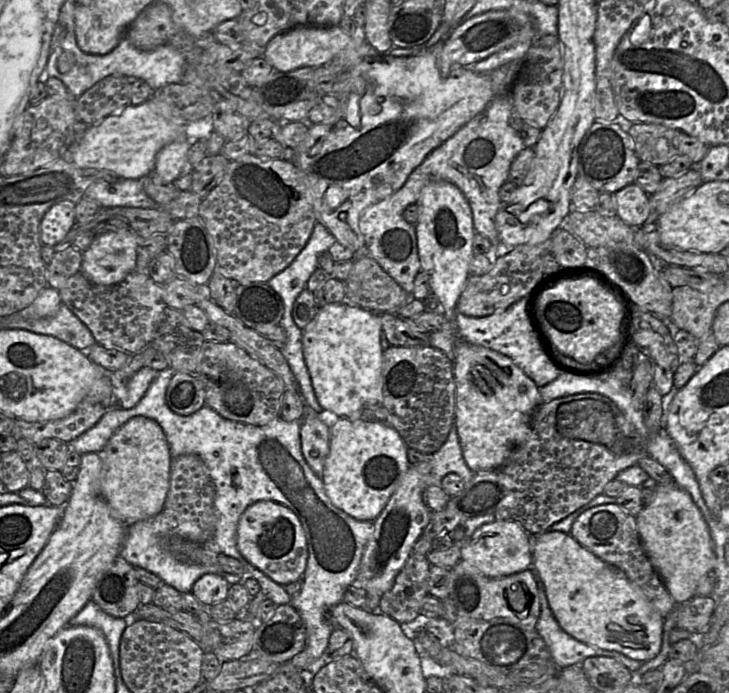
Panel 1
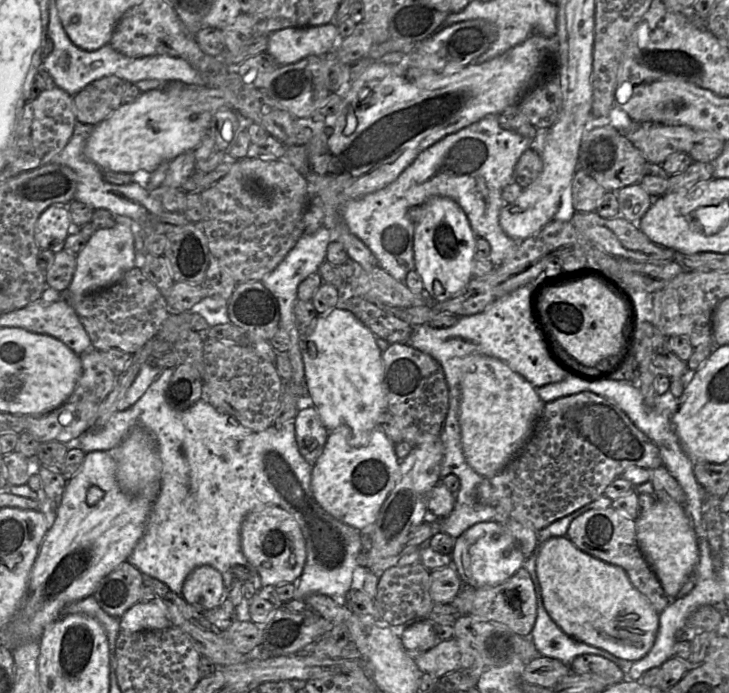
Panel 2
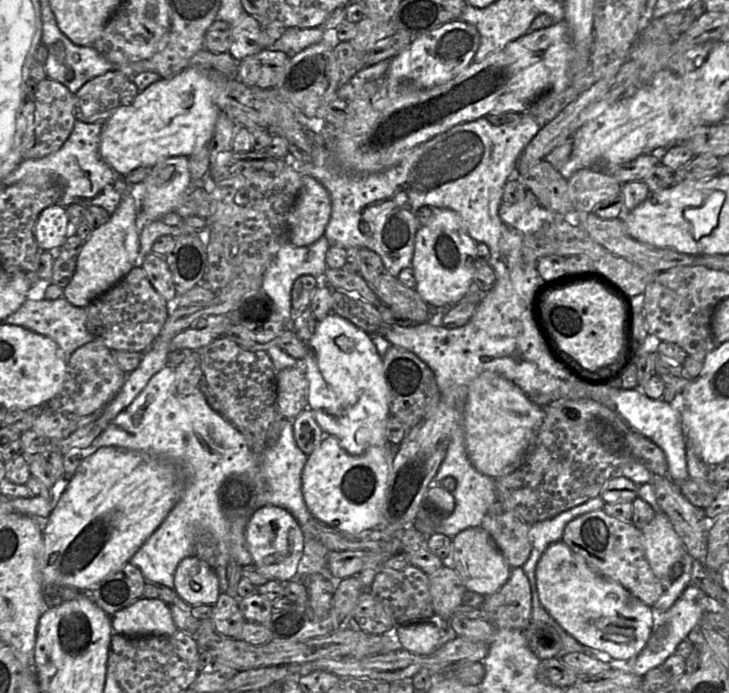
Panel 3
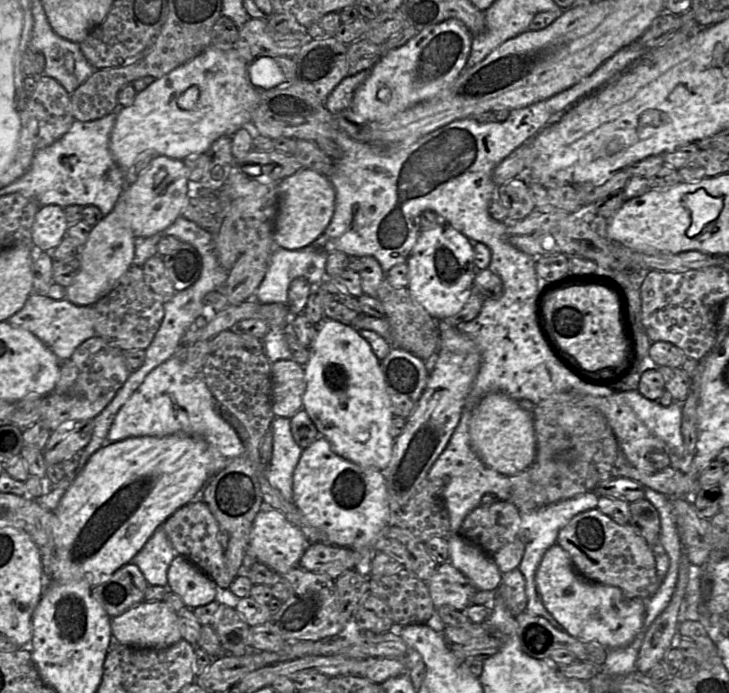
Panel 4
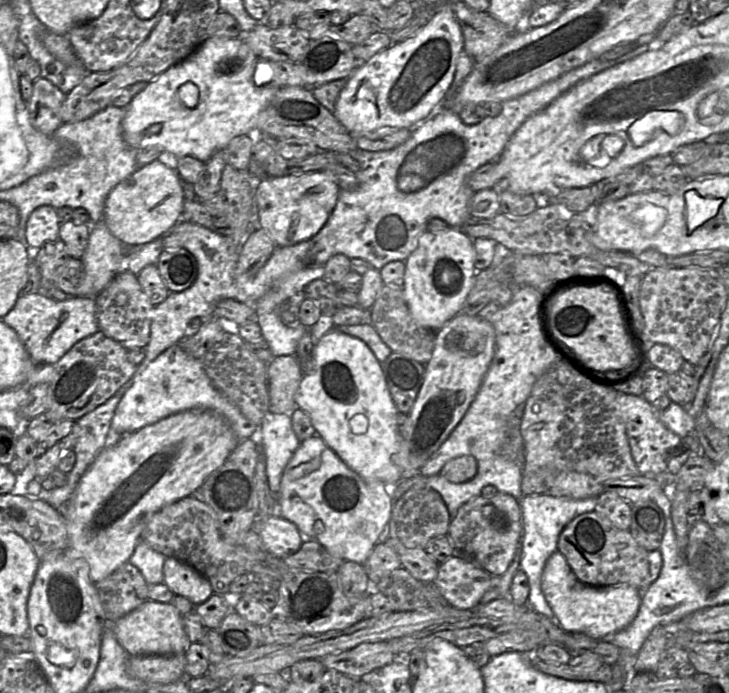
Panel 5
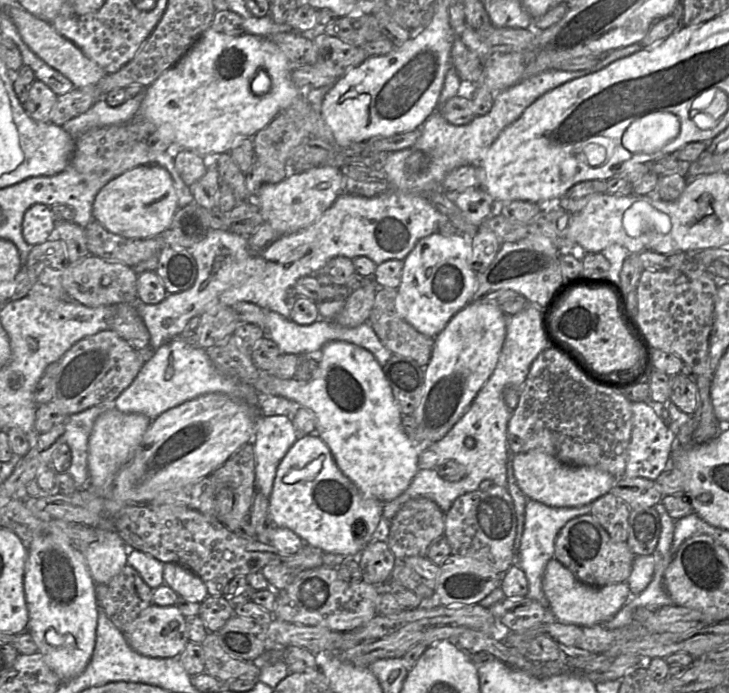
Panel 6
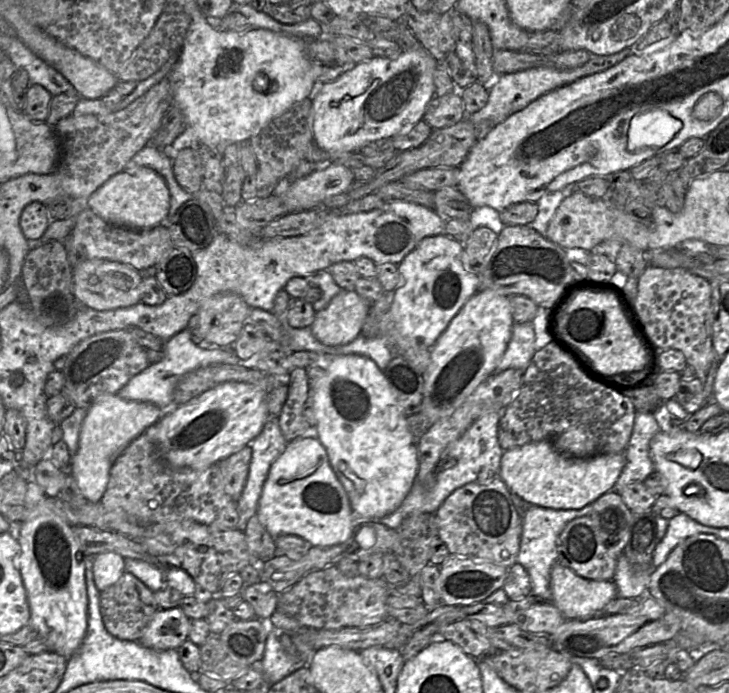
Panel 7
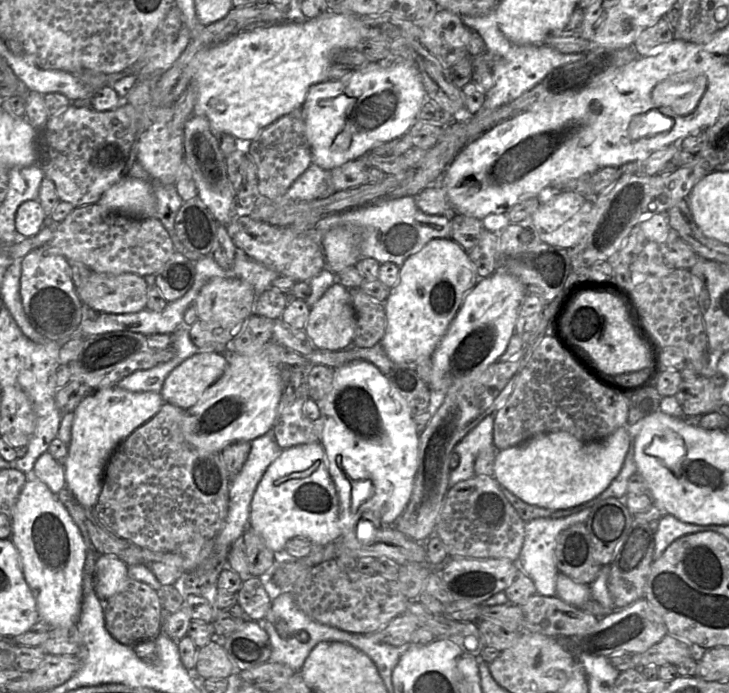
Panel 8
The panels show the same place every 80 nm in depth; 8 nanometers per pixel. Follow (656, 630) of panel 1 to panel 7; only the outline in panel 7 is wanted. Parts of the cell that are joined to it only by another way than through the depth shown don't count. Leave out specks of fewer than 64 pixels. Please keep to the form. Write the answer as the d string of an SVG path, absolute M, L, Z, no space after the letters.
M558 562L551 569L552 602L566 620L591 619L600 616L600 611L618 595L616 584L612 581L594 581L577 575L573 570Z

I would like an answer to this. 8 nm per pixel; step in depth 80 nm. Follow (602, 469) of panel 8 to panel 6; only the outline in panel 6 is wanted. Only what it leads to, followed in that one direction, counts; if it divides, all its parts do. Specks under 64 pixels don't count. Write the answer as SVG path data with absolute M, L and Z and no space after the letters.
M539 450L515 454L512 465L516 482L527 499L551 507L581 507L592 504L609 493L617 481L617 478L608 472L593 467L567 467L556 456Z

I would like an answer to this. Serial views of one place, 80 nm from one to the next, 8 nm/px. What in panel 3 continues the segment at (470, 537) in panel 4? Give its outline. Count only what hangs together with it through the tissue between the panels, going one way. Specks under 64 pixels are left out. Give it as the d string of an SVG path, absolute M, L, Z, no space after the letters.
M508 510L501 515L487 514L481 527L488 532L512 569L522 567L528 560L532 549L530 525L517 514Z

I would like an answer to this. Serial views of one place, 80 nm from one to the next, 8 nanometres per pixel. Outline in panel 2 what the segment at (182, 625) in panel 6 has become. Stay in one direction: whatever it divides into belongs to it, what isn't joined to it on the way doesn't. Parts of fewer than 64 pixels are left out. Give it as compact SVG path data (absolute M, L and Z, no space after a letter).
M156 599L150 602L137 602L119 618L119 622L120 630L128 632L161 630L172 626Z

